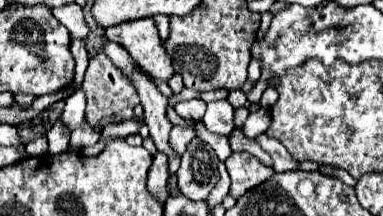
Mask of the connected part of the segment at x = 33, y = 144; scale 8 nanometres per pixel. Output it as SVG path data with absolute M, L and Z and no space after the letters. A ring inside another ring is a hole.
M38 137L25 145L26 151L31 157L42 157L48 153L48 140L44 137Z

